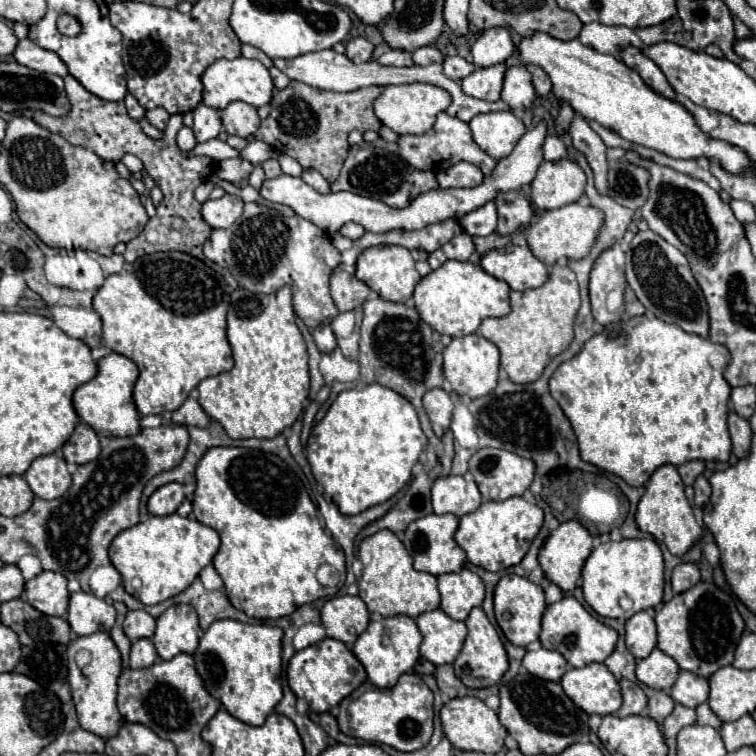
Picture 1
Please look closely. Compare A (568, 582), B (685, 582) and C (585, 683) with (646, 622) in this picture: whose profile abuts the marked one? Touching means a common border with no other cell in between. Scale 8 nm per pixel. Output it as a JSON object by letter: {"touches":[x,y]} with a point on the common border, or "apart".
{"A":"apart","B":"apart","C":"apart"}

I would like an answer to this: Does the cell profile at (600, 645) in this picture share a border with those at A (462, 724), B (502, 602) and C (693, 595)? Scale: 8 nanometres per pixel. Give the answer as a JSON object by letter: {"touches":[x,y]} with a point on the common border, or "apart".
{"A":"apart","B":{"touches":[541,621]},"C":"apart"}

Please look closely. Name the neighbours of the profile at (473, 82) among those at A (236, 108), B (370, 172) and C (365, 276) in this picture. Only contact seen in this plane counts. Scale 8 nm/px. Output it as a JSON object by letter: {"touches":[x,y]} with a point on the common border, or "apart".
{"A":"apart","B":"apart","C":"apart"}

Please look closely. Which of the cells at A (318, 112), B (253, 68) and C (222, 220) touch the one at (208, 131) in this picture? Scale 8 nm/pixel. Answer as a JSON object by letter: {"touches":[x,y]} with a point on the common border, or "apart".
{"A":"apart","B":{"touches":[210,106]},"C":"apart"}

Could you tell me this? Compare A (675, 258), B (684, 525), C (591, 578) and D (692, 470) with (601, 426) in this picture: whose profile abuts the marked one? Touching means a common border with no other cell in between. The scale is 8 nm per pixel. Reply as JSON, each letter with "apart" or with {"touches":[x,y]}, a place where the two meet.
{"A":{"touches":[676,325]},"B":{"touches":[656,469]},"C":"apart","D":{"touches":[691,461]}}

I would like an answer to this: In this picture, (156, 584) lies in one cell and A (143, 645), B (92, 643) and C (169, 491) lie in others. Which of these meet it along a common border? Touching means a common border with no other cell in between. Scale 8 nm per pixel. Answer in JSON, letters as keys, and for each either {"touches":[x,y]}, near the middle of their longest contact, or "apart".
{"A":"apart","B":"apart","C":{"touches":[162,515]}}

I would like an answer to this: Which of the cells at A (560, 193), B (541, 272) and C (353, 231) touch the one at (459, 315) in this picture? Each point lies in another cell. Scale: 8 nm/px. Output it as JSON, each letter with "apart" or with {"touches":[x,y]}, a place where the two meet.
{"A":"apart","B":{"touches":[495,277]},"C":"apart"}

